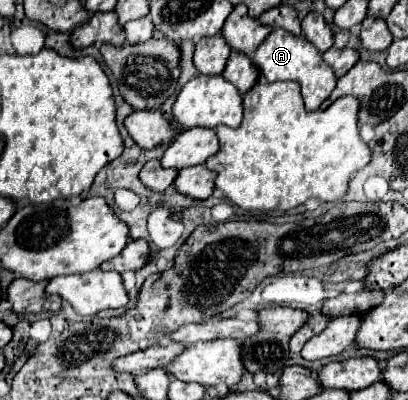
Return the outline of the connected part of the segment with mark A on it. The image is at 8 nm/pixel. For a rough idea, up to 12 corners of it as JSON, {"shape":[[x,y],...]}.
{"shape":[[279,28],[253,54],[269,82],[297,80],[317,110],[337,78],[305,38]]}

